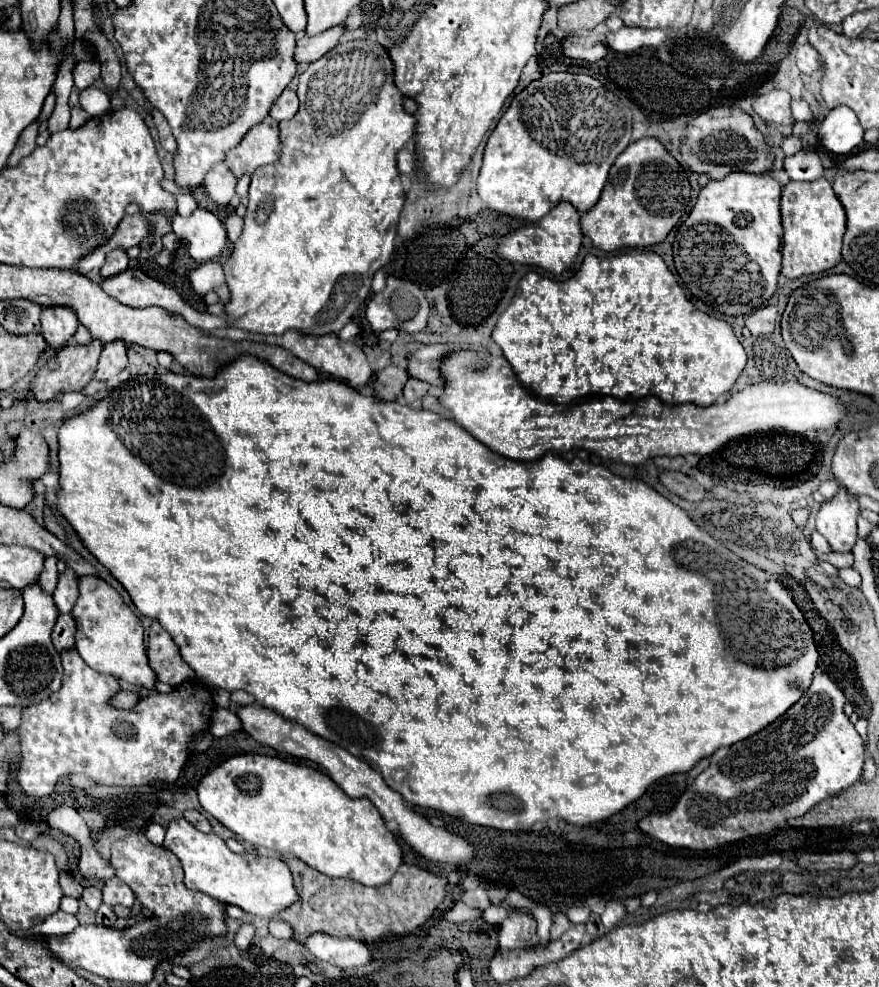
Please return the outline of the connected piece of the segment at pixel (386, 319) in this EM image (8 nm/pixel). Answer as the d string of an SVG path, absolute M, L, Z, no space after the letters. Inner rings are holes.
M387 277L387 287L381 293L375 293L365 309L365 317L375 333L381 333L391 327L405 329L407 333L419 333L427 325L427 315L429 315L429 303L425 299L423 289L413 281L405 281L397 277Z

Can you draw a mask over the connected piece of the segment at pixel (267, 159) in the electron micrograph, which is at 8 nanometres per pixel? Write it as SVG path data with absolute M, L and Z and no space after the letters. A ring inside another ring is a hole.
M265 117L261 123L251 127L237 147L225 155L225 165L235 177L253 175L261 165L277 161L281 155L279 143L279 123L271 117Z

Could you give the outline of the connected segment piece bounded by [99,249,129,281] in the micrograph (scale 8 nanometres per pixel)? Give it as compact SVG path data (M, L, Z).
M115 249L113 253L109 253L105 265L101 267L101 271L99 271L99 279L103 281L103 279L109 279L109 277L115 277L117 273L125 271L127 265L129 265L129 257L127 257L127 253Z

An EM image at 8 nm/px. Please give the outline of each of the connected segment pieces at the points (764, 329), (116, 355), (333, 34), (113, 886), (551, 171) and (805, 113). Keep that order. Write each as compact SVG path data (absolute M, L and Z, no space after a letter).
M763 307L745 317L745 325L753 335L769 335L775 331L777 307Z
M113 341L109 345L103 347L101 357L99 357L99 365L93 373L95 381L107 381L109 377L115 377L117 373L121 373L127 365L127 349L123 341Z
M339 25L337 29L329 29L329 33L319 33L313 37L303 35L301 39L297 39L295 61L297 63L313 63L313 61L321 59L321 55L325 55L329 49L333 49L343 35L345 35L343 25Z
M119 878L109 879L105 883L105 887L103 887L103 903L107 903L107 905L133 907L135 901L137 901L137 897L135 897L133 889L127 887Z
M549 73L513 97L509 109L489 135L475 189L487 209L531 223L537 223L561 201L569 201L579 213L585 213L599 201L609 169L615 157L625 151L629 141L631 109L597 79L589 75Z
M793 99L791 111L793 111L795 121L811 121L811 107L803 99Z

